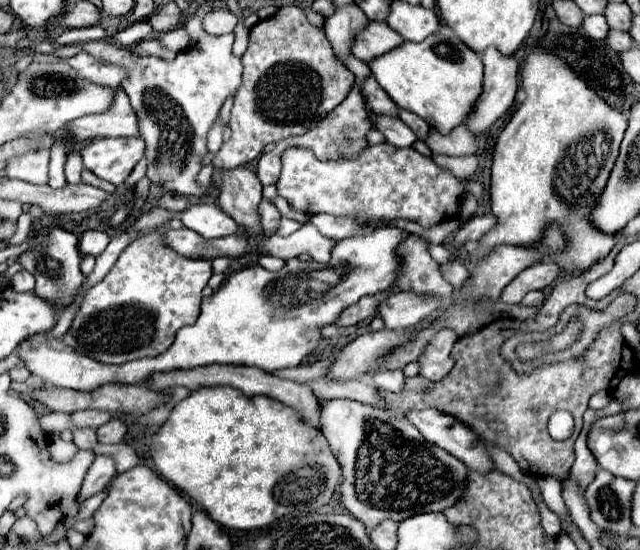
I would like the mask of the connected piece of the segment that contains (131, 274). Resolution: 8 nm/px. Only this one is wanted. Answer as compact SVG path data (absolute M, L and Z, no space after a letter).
M154 231L120 253L110 273L86 291L62 343L96 361L120 365L160 355L174 343L180 327L196 323L200 315L200 293L212 275L212 265L206 259L176 255L166 249L162 235L164 231Z

